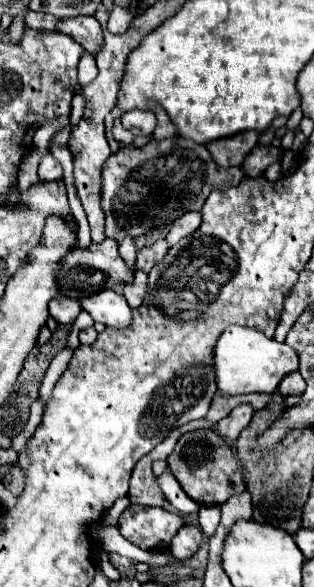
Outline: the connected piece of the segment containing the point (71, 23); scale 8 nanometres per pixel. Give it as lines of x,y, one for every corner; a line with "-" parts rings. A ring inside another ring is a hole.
74,16
74,18
60,18
56,30
76,38
82,46
86,46
92,54
100,48
102,28
94,16

